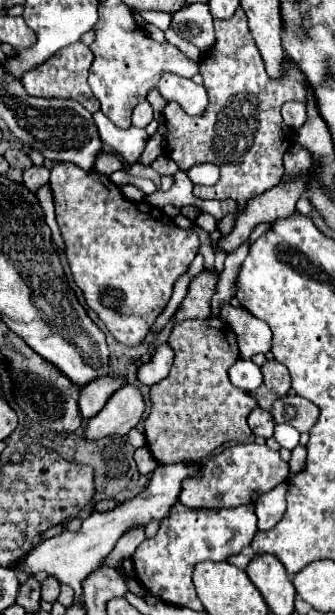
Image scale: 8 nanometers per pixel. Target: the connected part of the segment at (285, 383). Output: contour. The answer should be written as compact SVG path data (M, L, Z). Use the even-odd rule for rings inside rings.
M268 359L262 367L262 375L264 375L264 385L274 391L276 395L286 395L290 389L290 375L288 369L278 363L276 359Z

